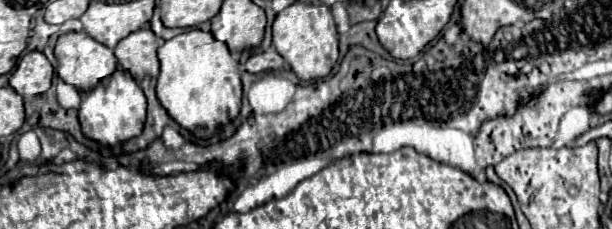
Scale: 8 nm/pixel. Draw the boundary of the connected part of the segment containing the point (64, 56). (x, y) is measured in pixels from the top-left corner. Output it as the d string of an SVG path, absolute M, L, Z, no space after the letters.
M84 30L62 34L62 36L58 38L58 42L56 42L54 56L56 56L56 60L58 60L58 68L56 68L58 76L60 76L66 84L76 86L80 92L92 90L102 78L110 76L110 74L118 68L118 60L116 60L116 56L114 56L114 52L112 52L108 46L104 46L104 44L96 42L94 38L90 38Z

